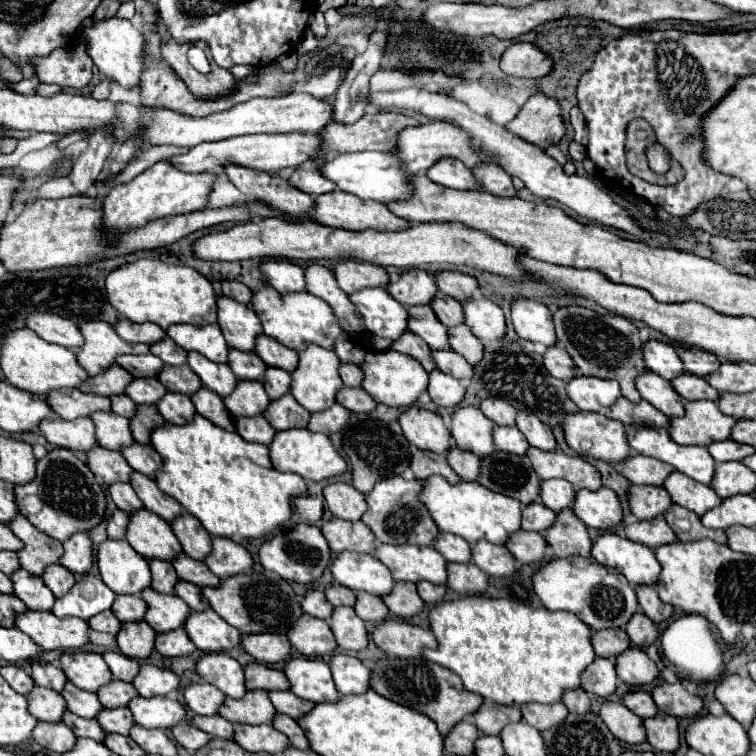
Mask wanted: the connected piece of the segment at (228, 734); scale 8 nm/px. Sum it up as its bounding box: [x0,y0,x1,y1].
[192,715,232,739]

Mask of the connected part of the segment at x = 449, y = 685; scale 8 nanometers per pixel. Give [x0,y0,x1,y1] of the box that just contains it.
[370,657,482,735]

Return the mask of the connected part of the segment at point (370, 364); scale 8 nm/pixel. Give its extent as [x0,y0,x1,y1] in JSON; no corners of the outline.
[360,349,428,407]

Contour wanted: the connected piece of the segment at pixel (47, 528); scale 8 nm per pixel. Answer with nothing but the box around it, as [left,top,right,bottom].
[14,449,106,541]

